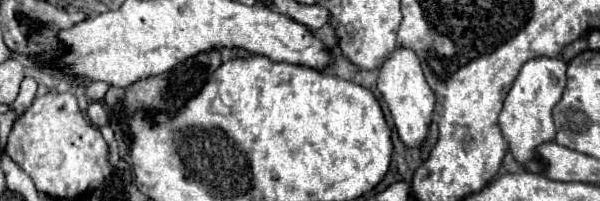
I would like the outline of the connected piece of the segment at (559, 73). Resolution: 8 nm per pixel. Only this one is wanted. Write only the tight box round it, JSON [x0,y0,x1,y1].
[499,57,567,173]

